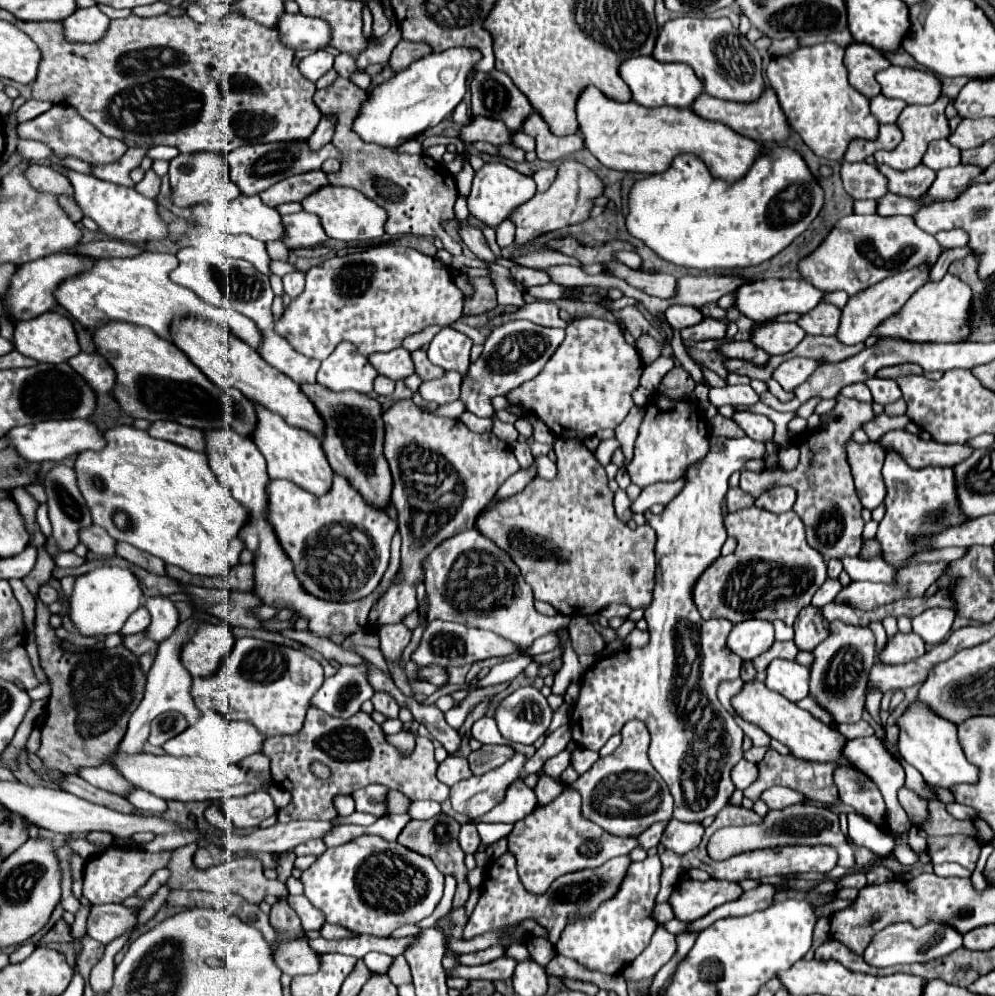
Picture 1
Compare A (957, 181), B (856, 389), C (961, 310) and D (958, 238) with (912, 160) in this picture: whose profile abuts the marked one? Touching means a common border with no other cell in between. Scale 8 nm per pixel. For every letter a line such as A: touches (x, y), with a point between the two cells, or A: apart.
A: apart
B: apart
C: apart
D: apart

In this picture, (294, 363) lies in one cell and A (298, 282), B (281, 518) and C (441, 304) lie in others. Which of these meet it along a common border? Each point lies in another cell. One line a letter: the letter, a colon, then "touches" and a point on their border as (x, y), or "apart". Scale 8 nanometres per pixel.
A: apart
B: apart
C: touches (292, 346)

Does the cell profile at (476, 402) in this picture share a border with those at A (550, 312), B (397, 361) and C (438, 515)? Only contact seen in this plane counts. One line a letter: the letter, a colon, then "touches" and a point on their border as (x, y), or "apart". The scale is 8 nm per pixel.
A: touches (531, 321)
B: apart
C: touches (500, 438)

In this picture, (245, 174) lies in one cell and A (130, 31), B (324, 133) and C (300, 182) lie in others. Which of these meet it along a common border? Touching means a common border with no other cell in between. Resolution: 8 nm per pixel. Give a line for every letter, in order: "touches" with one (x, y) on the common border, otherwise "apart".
A: touches (265, 143)
B: touches (318, 151)
C: touches (288, 176)

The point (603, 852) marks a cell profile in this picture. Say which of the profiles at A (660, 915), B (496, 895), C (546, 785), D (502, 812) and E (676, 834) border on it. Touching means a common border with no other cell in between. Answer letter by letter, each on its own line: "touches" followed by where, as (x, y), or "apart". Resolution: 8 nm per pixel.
A: apart
B: touches (559, 876)
C: touches (554, 799)
D: touches (525, 816)
E: apart

